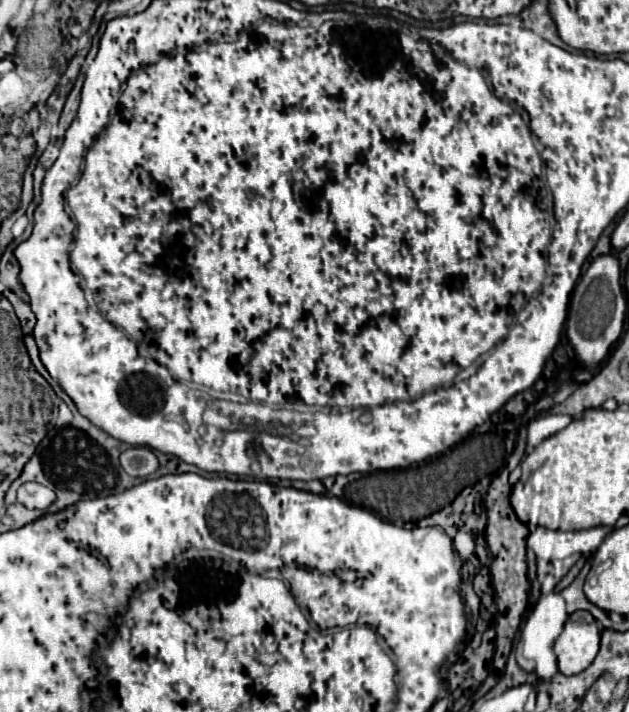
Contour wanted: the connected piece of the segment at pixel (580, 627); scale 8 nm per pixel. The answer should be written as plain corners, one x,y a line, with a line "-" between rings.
579,610
565,622
565,630
555,640
559,672
575,676
583,672
599,652
599,630
589,612

